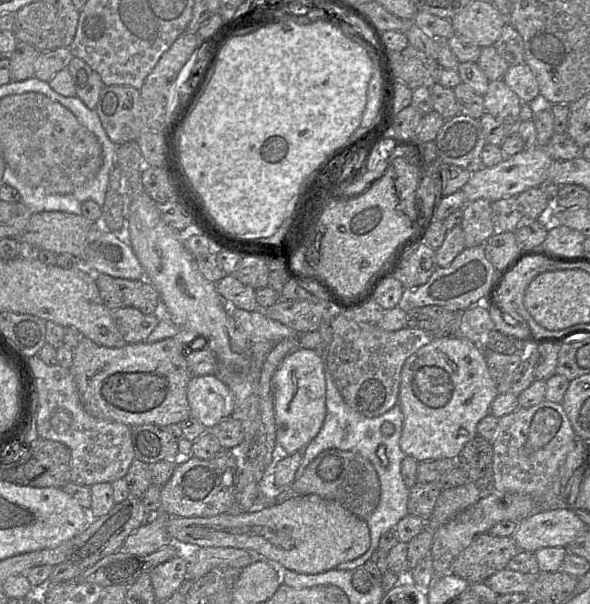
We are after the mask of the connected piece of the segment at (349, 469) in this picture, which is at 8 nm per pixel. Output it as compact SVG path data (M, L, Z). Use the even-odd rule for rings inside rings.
M329 448L322 451L304 469L302 475L295 478L291 485L295 496L316 494L324 499L333 500L358 518L366 521L374 512L380 501L381 485L373 464L357 451Z

